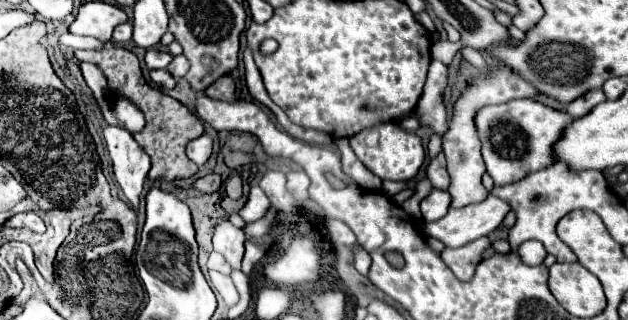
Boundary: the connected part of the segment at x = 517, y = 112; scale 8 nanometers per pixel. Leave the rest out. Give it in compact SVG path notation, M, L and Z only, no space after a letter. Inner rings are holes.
M512 99L500 105L488 105L476 111L474 123L482 141L482 157L494 185L520 181L528 173L546 169L554 159L554 145L570 125L572 117L566 111L550 109L532 99Z

